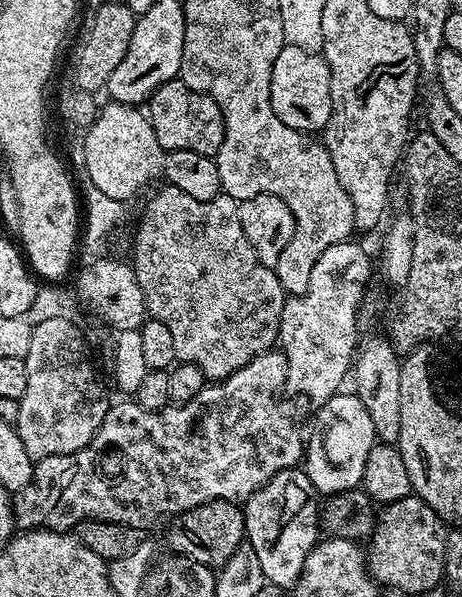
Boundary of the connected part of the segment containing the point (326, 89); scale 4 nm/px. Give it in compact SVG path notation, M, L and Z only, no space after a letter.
M284 44L271 72L271 106L281 123L301 133L315 135L326 129L331 114L331 72L326 59L317 53L301 51L301 47Z

